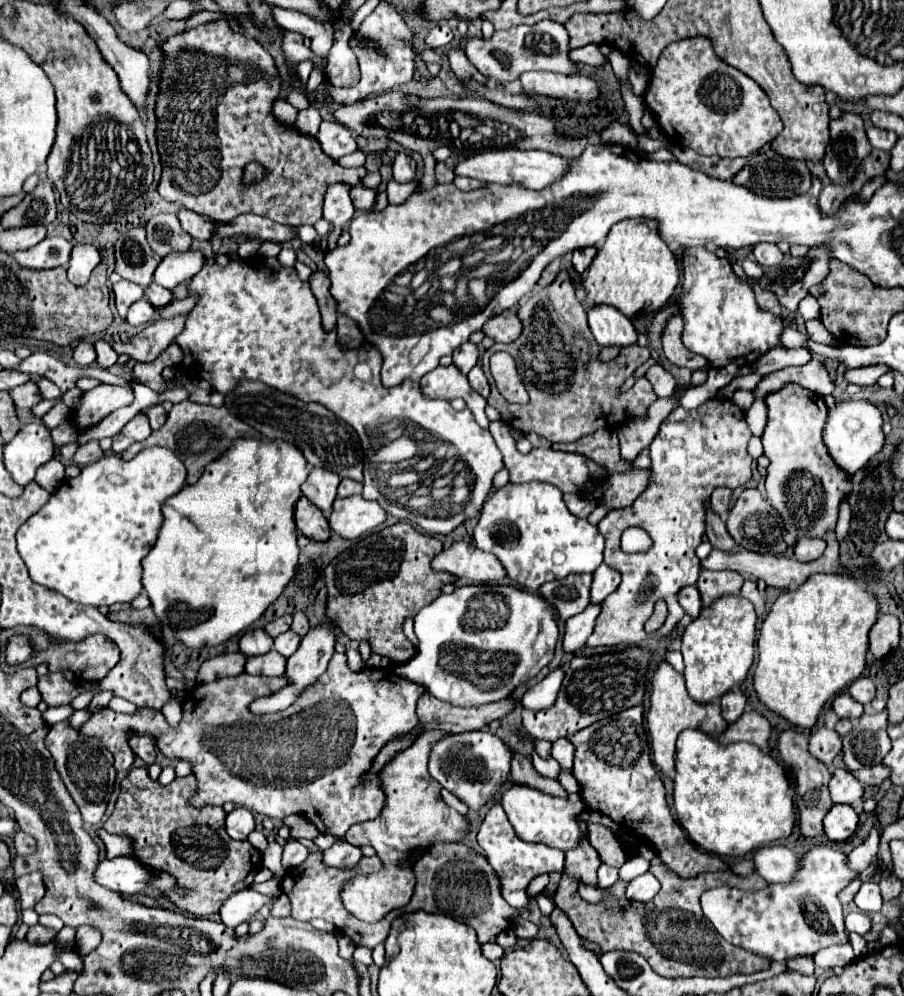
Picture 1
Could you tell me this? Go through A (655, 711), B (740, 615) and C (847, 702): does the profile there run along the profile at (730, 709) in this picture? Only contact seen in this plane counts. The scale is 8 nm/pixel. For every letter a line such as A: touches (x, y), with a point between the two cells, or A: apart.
A: touches (721, 714)
B: touches (726, 693)
C: apart

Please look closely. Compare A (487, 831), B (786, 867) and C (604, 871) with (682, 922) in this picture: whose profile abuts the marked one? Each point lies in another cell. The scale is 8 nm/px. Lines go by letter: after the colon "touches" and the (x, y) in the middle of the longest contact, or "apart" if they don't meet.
A: touches (565, 862)
B: touches (762, 877)
C: touches (596, 874)

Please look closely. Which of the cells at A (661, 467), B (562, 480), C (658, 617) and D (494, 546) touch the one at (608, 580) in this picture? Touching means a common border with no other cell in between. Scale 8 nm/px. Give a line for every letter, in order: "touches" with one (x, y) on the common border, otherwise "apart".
A: touches (619, 582)
B: apart
C: apart
D: touches (595, 568)

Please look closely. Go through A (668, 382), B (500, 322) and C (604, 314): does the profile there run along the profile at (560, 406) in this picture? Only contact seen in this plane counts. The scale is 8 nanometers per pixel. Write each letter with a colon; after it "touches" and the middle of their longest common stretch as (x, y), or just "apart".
A: touches (652, 386)
B: touches (519, 334)
C: touches (591, 331)

